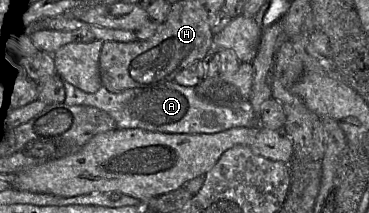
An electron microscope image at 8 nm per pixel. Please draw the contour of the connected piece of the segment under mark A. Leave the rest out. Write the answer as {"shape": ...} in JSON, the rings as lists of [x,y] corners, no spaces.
{"shape":[[[64,81],[68,105],[96,107],[109,114],[118,129],[139,128],[162,133],[214,134],[233,127],[251,127],[257,124],[257,116],[249,100],[230,106],[219,106],[201,99],[194,87],[181,86],[173,81],[142,88],[126,89],[112,93],[101,86],[95,93],[86,93]]]}

